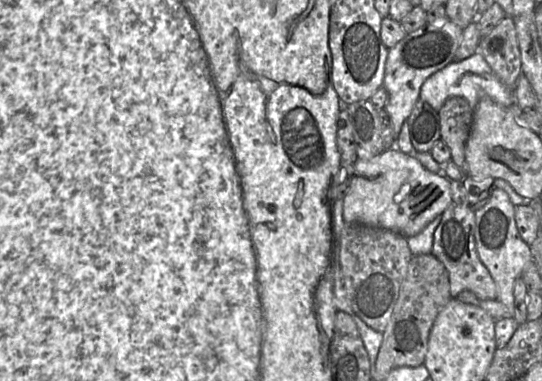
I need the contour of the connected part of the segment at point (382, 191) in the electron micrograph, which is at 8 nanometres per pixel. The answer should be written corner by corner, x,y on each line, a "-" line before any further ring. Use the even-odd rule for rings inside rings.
385,149
370,159
358,159
353,165
350,187
343,198
343,220
390,230
412,237
419,234
451,202
450,180
427,170
416,158
398,149

